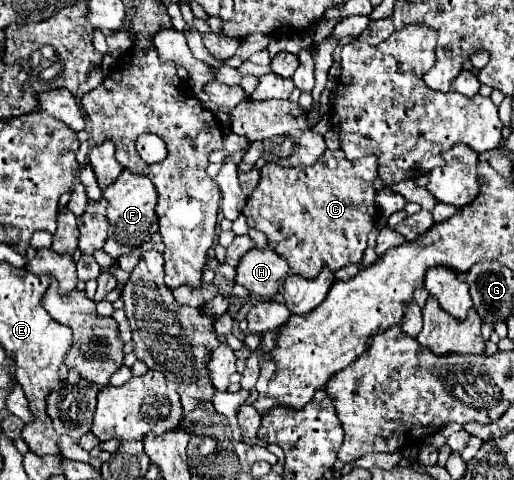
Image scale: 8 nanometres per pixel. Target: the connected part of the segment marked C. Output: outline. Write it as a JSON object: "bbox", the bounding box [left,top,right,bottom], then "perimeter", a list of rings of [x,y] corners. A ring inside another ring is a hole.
{"bbox":[243,149,377,279],"perimeter":[[[327,149],[327,151],[319,157],[319,161],[317,161],[315,165],[311,165],[311,167],[279,167],[277,163],[265,163],[263,169],[261,169],[261,183],[259,183],[257,189],[247,197],[247,203],[245,203],[245,207],[243,207],[243,215],[247,217],[247,225],[249,225],[249,227],[255,227],[255,229],[259,229],[261,233],[265,233],[265,237],[267,237],[267,241],[269,241],[269,247],[271,247],[273,251],[277,251],[279,255],[283,255],[283,257],[289,261],[289,267],[291,267],[293,273],[297,273],[297,275],[301,275],[301,277],[307,277],[307,279],[313,279],[313,277],[317,277],[317,273],[319,273],[323,267],[329,267],[331,271],[337,271],[337,269],[341,269],[341,267],[345,267],[345,265],[349,265],[349,263],[359,263],[359,261],[361,261],[363,251],[365,251],[365,247],[367,247],[367,235],[369,235],[369,231],[375,227],[373,215],[377,213],[377,209],[375,209],[375,191],[373,191],[373,185],[371,185],[375,177],[377,177],[377,159],[375,159],[375,155],[367,155],[367,157],[361,157],[361,159],[357,159],[357,161],[349,161],[341,149],[335,149],[335,151],[329,151],[329,149]]]}

